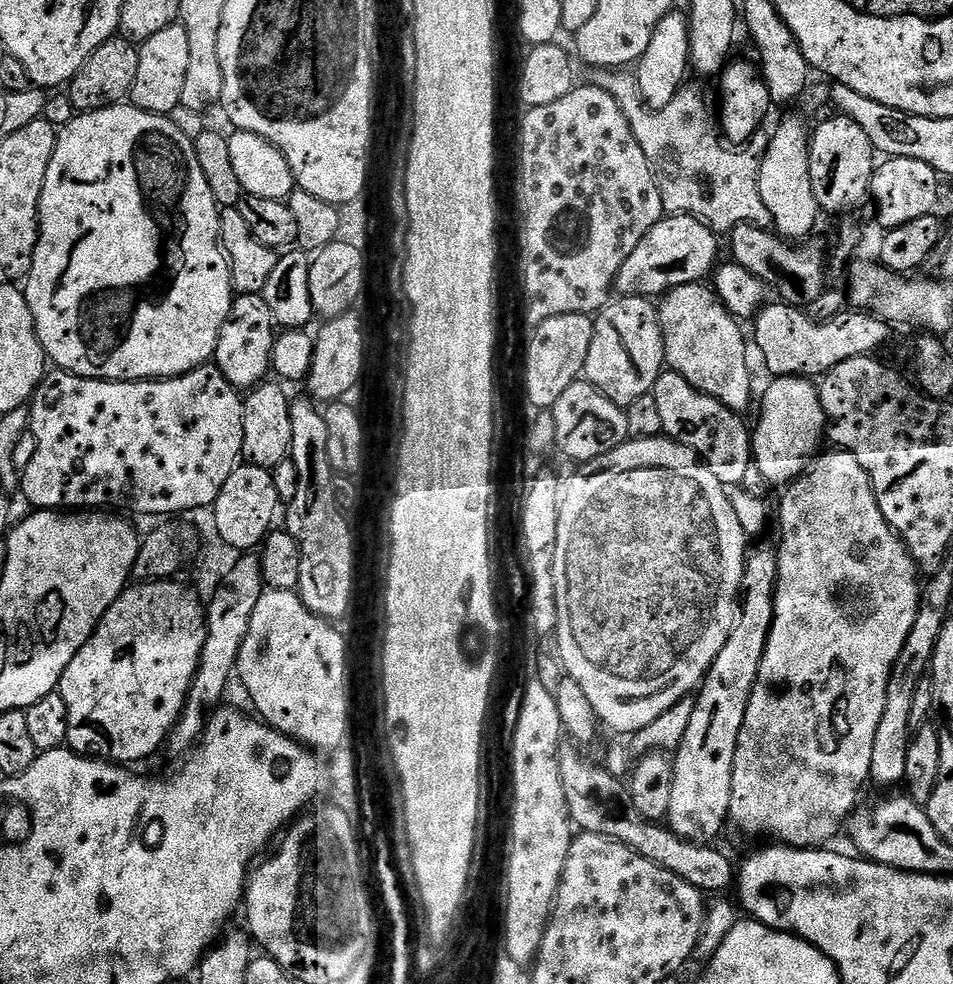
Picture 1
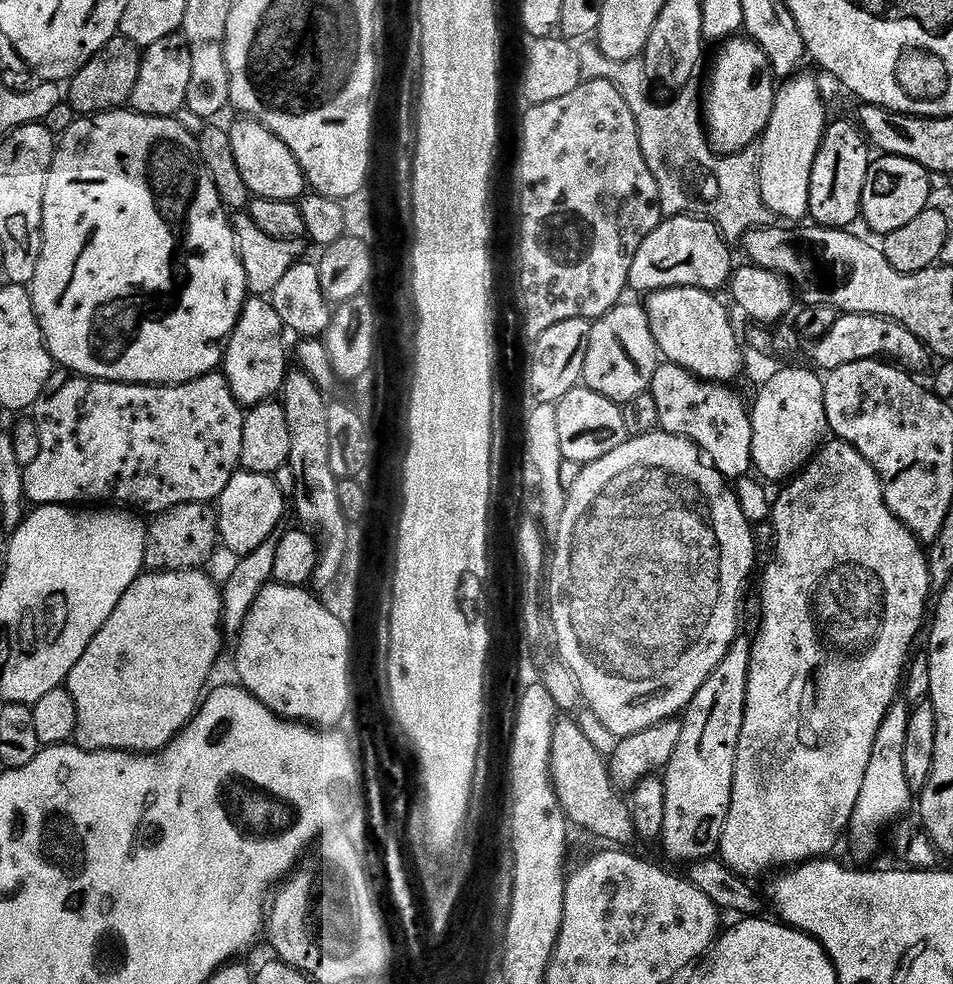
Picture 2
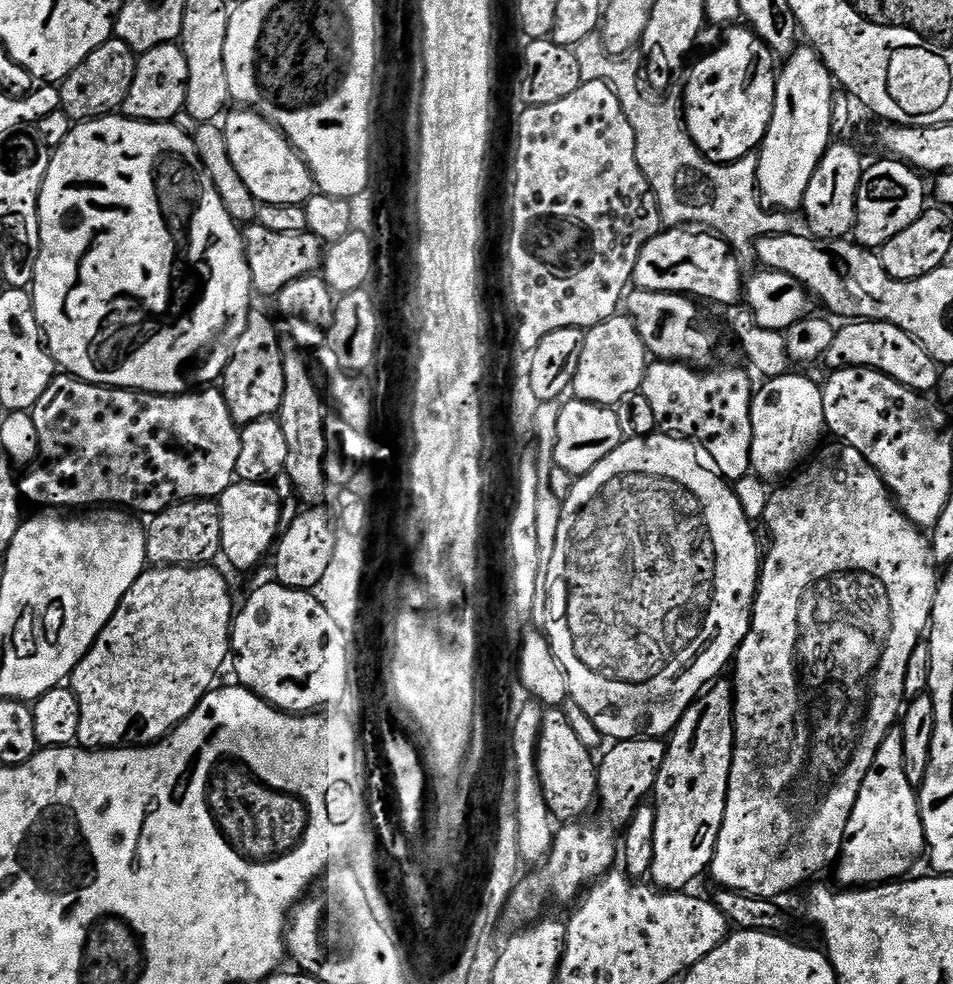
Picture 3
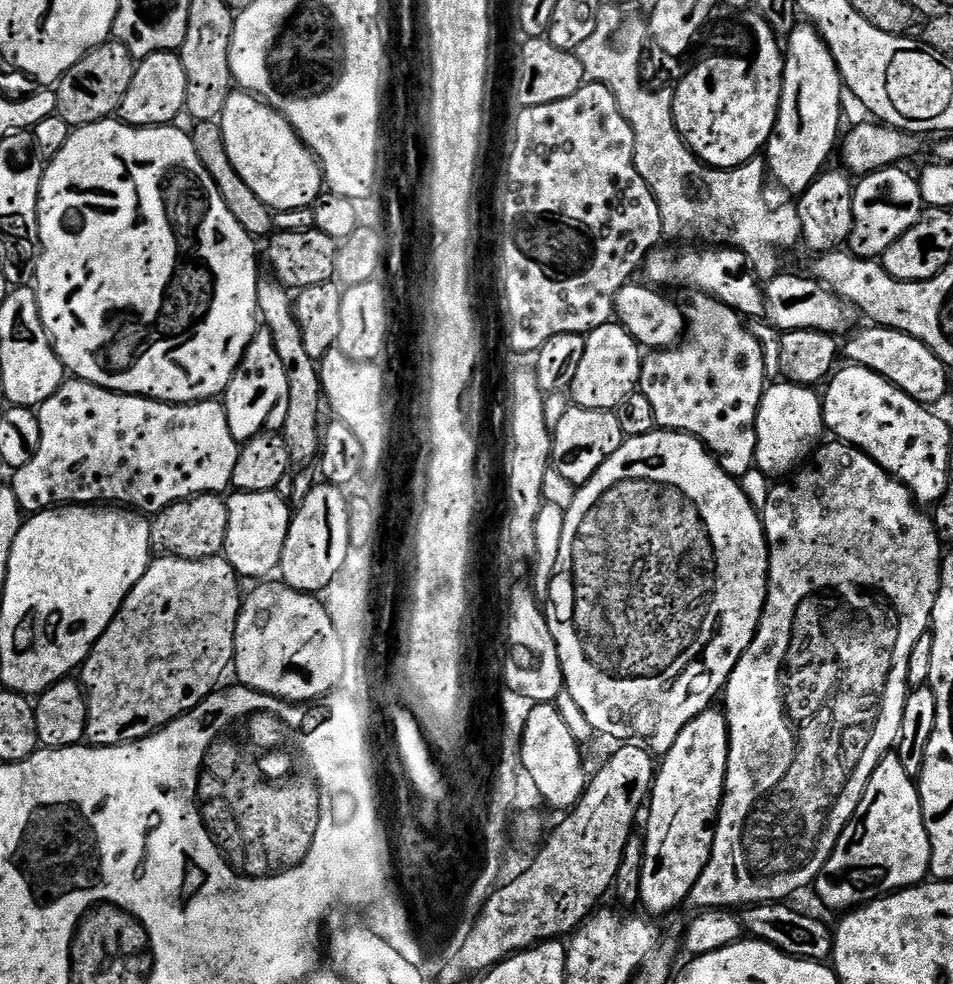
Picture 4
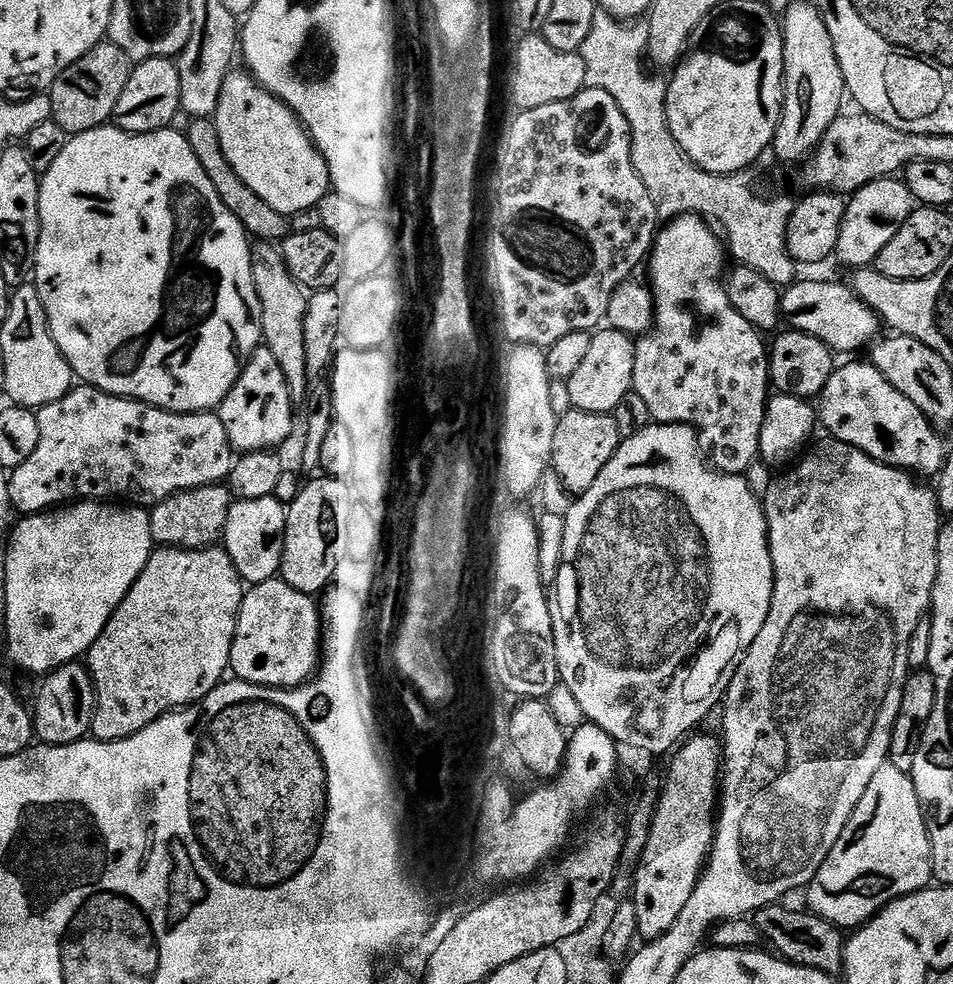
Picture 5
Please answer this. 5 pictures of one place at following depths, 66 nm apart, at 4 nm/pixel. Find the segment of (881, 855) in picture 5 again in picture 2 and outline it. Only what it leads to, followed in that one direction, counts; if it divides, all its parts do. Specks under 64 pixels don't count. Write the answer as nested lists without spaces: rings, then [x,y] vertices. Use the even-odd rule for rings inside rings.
[[[898,698],[890,706],[886,718],[882,720],[882,726],[878,726],[878,738],[874,738],[874,750],[870,750],[870,766],[866,766],[866,778],[862,778],[862,794],[858,794],[856,809],[852,812],[850,825],[850,837],[856,843],[860,852],[872,852],[879,842],[879,832],[889,824],[895,825],[901,819],[900,816],[908,808],[908,803],[913,803],[914,793],[910,786],[906,786],[906,769],[904,768],[906,755],[906,730],[910,730],[910,718],[912,713],[909,705],[903,699]]]

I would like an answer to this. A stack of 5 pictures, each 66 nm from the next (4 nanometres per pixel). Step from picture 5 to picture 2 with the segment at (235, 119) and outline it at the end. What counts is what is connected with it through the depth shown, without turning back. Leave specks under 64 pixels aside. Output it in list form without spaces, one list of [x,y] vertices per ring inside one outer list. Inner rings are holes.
[[[240,118],[237,121],[236,125],[231,125],[228,137],[230,146],[234,146],[234,159],[238,161],[238,170],[242,170],[242,178],[246,178],[249,193],[253,197],[261,196],[271,200],[299,201],[306,192],[304,171],[298,166],[294,154],[286,146],[286,142],[279,140],[270,130],[266,130],[266,126],[262,126],[256,120]]]

